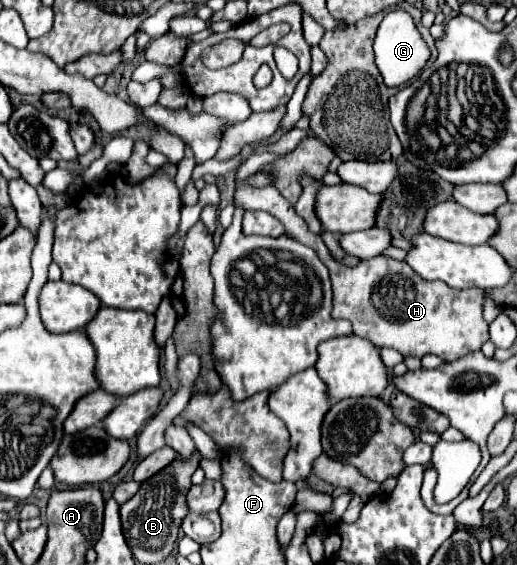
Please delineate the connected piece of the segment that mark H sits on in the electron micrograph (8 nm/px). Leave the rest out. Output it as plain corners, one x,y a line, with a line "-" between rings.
245,186
235,192
235,200
245,210
265,210
265,212
273,214
277,220
283,222
287,236
311,246
319,254
321,262
329,270
331,284
333,284
333,312
331,312
331,316
349,320
353,324
353,334
371,340
379,348
395,348
403,356
423,358
425,354
435,354
435,356
443,358
445,362
459,360
459,358
467,356
469,352
479,350
483,346
483,342
489,340
489,326
483,320
483,294
485,294
483,290
479,290
479,288
455,290
439,280
427,282
427,280
419,278
419,274
415,274
415,270
411,270
411,266
407,266
407,262
399,262
399,260
393,260
387,256
375,256
369,260
361,260
353,268
343,266
341,262
335,262
335,258
331,258
331,252
327,250
323,238
317,234
311,234
307,230
307,224
303,222
303,218
295,212
295,208
273,186
267,186
267,188

